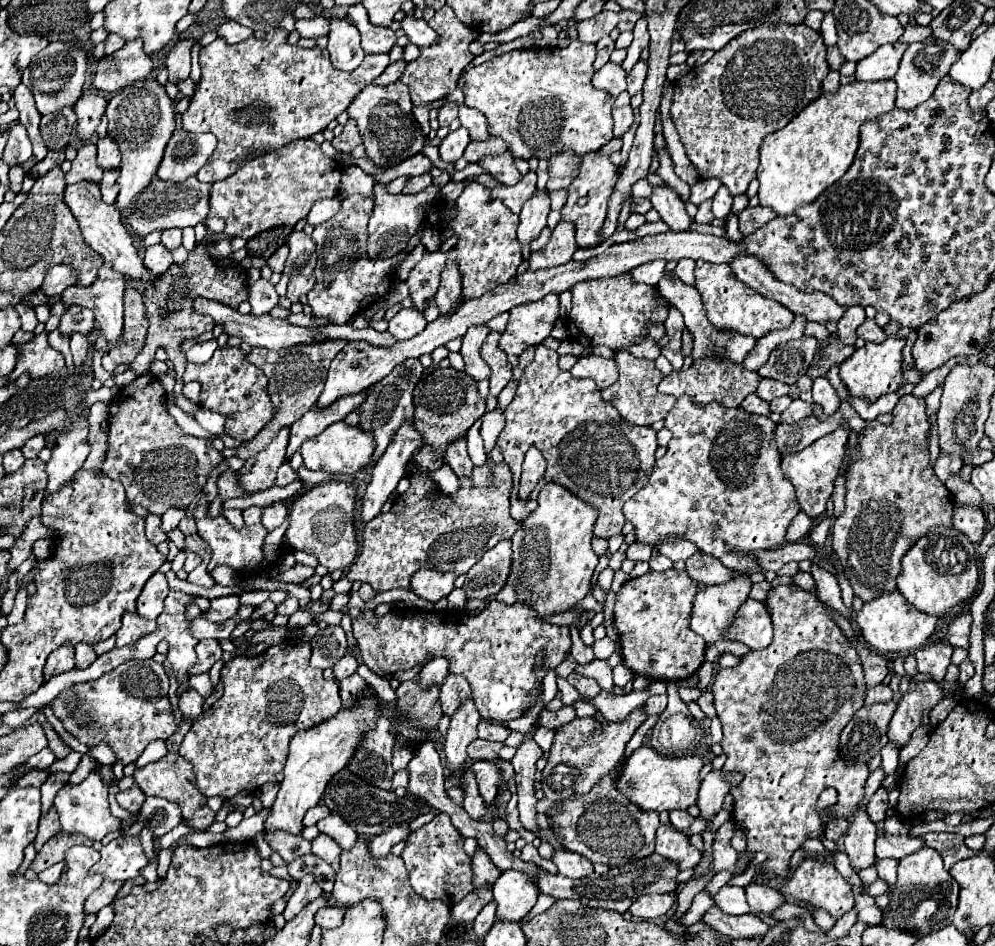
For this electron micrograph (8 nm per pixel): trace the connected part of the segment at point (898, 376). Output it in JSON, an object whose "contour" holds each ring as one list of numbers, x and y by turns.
{"contour":[[891,335,883,343,865,343,865,347,855,349,855,353,839,365,839,375,841,375,849,395,861,397,861,399,873,403,883,393,897,391,905,383,903,373,901,373,901,349,903,349,903,345,905,345,905,339]]}

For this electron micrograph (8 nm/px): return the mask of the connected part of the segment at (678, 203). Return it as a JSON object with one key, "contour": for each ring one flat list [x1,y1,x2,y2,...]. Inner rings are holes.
{"contour":[[657,185,651,193,653,209,661,215,661,219,671,227,671,231,685,231,691,225,691,219,685,211,685,203,669,185]]}

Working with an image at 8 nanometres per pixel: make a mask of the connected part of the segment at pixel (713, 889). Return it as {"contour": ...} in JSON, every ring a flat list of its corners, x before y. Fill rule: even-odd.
{"contour":[[717,873,707,885,705,885,705,891,711,895,711,897,715,897,715,893,723,887,723,885,727,885,727,881,731,879,733,875,729,875,729,873]]}

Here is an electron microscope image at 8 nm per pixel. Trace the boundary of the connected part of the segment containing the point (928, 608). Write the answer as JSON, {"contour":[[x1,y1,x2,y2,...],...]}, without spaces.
{"contour":[[941,529,933,531,933,535,927,535,925,539,919,539,911,551,907,551,903,559,903,569,897,579,899,593,907,599,907,603,915,605,919,611,947,617,957,607,963,607,969,603,979,587,979,567,977,567,977,549,965,535,957,533,957,529]]}

